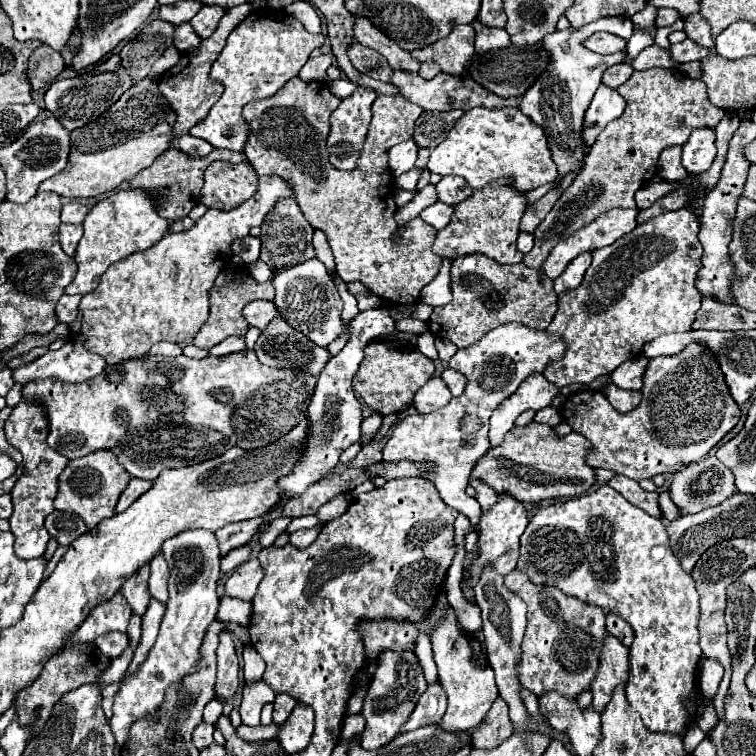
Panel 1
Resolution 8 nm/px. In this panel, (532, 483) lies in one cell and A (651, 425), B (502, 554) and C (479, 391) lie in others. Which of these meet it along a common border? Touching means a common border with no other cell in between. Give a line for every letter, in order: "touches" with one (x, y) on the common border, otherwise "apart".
A: touches (590, 448)
B: touches (514, 498)
C: touches (478, 460)

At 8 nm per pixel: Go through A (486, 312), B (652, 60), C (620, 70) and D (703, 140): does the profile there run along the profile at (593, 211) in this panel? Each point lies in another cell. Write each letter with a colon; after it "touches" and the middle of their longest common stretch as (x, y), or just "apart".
A: touches (530, 266)
B: touches (656, 67)
C: touches (626, 80)
D: touches (697, 128)

